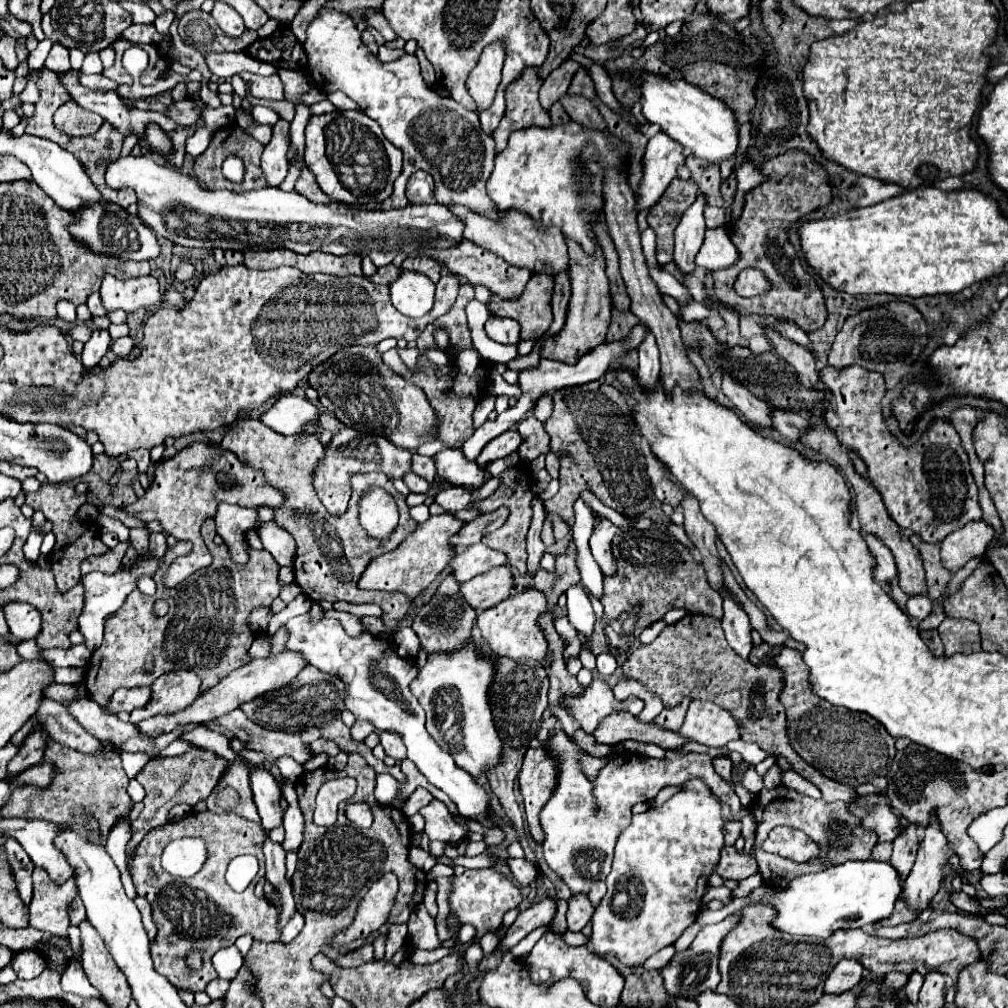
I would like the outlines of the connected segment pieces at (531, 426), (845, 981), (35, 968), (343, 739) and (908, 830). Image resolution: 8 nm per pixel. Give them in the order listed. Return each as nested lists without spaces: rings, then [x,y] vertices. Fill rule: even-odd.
[[[533,413],[527,415],[527,417],[519,423],[517,431],[525,437],[525,443],[523,443],[523,447],[519,449],[521,459],[533,461],[533,459],[537,459],[539,455],[549,453],[549,435],[547,435],[547,431],[543,429],[543,423],[541,423]]]
[[[843,959],[835,965],[835,969],[831,971],[831,975],[827,977],[825,983],[825,993],[843,993],[849,991],[851,987],[855,987],[855,983],[859,983],[863,973],[863,965],[855,959]]]
[[[21,951],[21,953],[15,953],[13,957],[13,969],[19,975],[19,979],[35,979],[43,973],[45,967],[47,965],[43,957],[35,951]]]
[[[337,717],[331,725],[325,725],[325,727],[321,729],[321,735],[323,735],[325,739],[335,741],[335,743],[341,747],[341,751],[345,751],[345,753],[359,753],[377,773],[391,773],[399,783],[405,783],[405,781],[407,781],[407,777],[403,775],[403,771],[399,769],[399,765],[387,767],[383,761],[379,761],[379,759],[373,757],[371,749],[369,749],[363,741],[355,741],[355,739],[351,737],[349,727],[341,721],[341,717]]]
[[[897,815],[899,821],[905,823],[905,827],[901,829],[899,837],[893,841],[893,855],[891,855],[891,865],[899,871],[899,875],[907,877],[915,857],[917,857],[917,847],[919,847],[919,835],[917,835],[917,825],[915,823],[907,823],[907,819],[903,815]]]

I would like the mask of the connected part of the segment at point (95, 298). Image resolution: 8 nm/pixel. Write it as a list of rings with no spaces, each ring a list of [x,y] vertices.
[[[99,293],[89,295],[89,299],[87,299],[87,307],[89,307],[91,315],[105,315],[105,313],[107,313],[107,311],[105,311],[105,307],[103,307],[103,303],[101,303]]]

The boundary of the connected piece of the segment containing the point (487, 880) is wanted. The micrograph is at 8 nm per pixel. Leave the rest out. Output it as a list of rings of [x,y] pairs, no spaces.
[[[473,869],[473,871],[465,871],[461,877],[455,877],[453,879],[453,889],[451,889],[451,897],[449,897],[449,905],[451,905],[451,911],[455,911],[455,915],[459,917],[461,923],[469,923],[477,929],[477,935],[473,939],[473,943],[465,949],[465,959],[469,966],[469,973],[467,977],[464,977],[457,983],[459,991],[465,991],[465,985],[467,981],[477,975],[477,967],[481,957],[485,955],[479,941],[485,933],[489,931],[495,931],[501,927],[501,921],[503,921],[503,915],[515,907],[519,907],[519,903],[523,901],[523,895],[519,891],[519,887],[515,887],[509,879],[505,879],[501,873],[497,873],[495,869]]]

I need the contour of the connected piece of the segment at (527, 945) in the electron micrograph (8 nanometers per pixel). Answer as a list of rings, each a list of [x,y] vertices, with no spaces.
[[[549,925],[539,927],[529,933],[515,947],[511,949],[511,954],[514,958],[519,955],[529,954],[535,943],[542,937],[544,933],[549,931]]]

